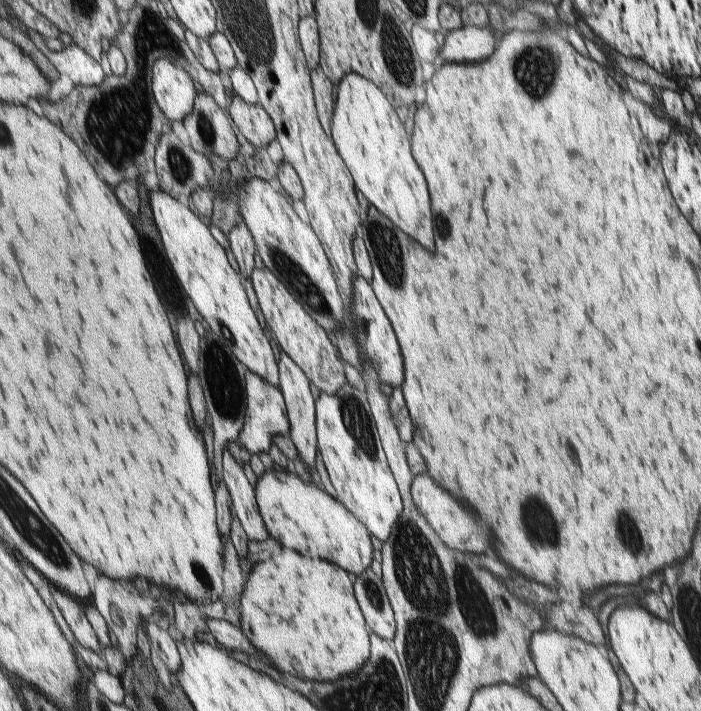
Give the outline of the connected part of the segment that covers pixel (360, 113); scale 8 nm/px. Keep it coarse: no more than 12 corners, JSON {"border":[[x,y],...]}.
{"border":[[354,72],[330,137],[356,190],[434,250],[412,110]]}

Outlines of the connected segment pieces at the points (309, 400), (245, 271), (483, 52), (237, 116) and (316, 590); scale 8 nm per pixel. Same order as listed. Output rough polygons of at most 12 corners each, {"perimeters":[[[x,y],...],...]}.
{"perimeters":[[[281,351],[279,389],[289,437],[309,471],[316,468],[310,382]],[[244,221],[236,224],[229,243],[243,282],[254,272],[255,242]],[[489,27],[444,34],[438,54],[452,63],[482,62],[497,45]],[[232,94],[229,114],[240,134],[266,149],[277,139],[274,123],[260,103]],[[281,547],[246,576],[242,632],[282,672],[370,656],[350,576]]]}

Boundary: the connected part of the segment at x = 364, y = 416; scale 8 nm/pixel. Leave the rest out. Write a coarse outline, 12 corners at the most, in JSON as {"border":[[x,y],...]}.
{"border":[[319,393],[339,501],[386,542],[404,506],[369,400]]}

